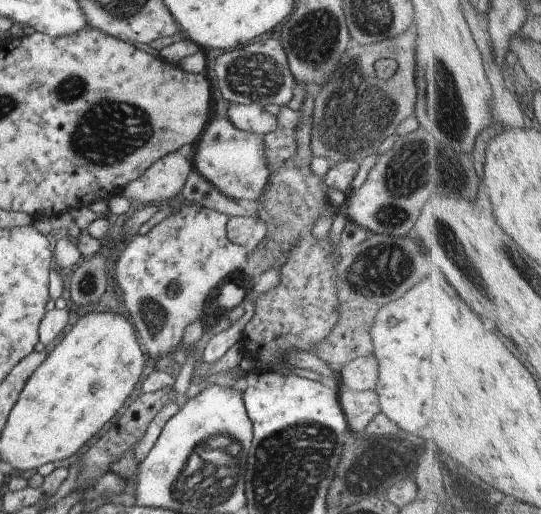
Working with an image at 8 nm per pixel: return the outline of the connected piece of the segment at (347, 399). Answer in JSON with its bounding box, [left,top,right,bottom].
[338,388,379,433]

